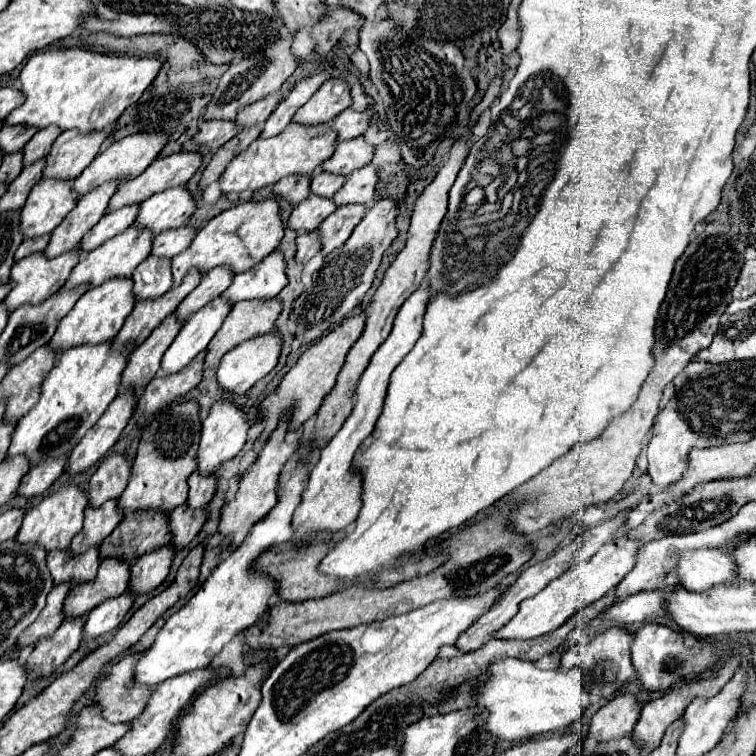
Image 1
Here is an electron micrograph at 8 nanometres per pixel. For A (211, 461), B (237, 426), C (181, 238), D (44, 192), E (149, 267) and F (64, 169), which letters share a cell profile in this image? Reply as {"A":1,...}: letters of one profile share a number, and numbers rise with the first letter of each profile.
{"A":1,"B":1,"C":2,"D":3,"E":4,"F":5}

